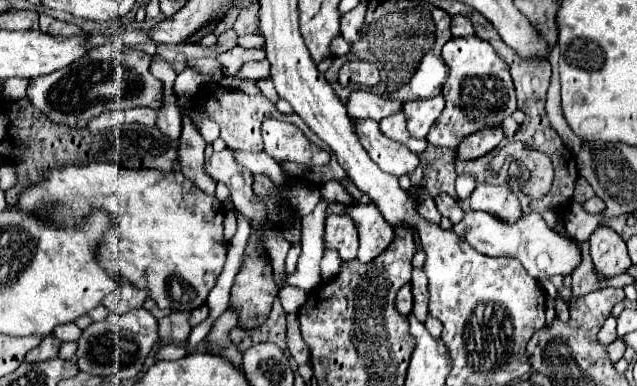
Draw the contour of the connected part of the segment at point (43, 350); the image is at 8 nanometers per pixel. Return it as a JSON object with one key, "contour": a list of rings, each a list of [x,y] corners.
{"contour":[[[45,336],[43,342],[41,342],[37,348],[33,348],[31,352],[27,352],[25,362],[43,362],[43,360],[51,360],[51,358],[57,356],[59,346],[61,346],[61,342],[59,342],[55,336]]]}

